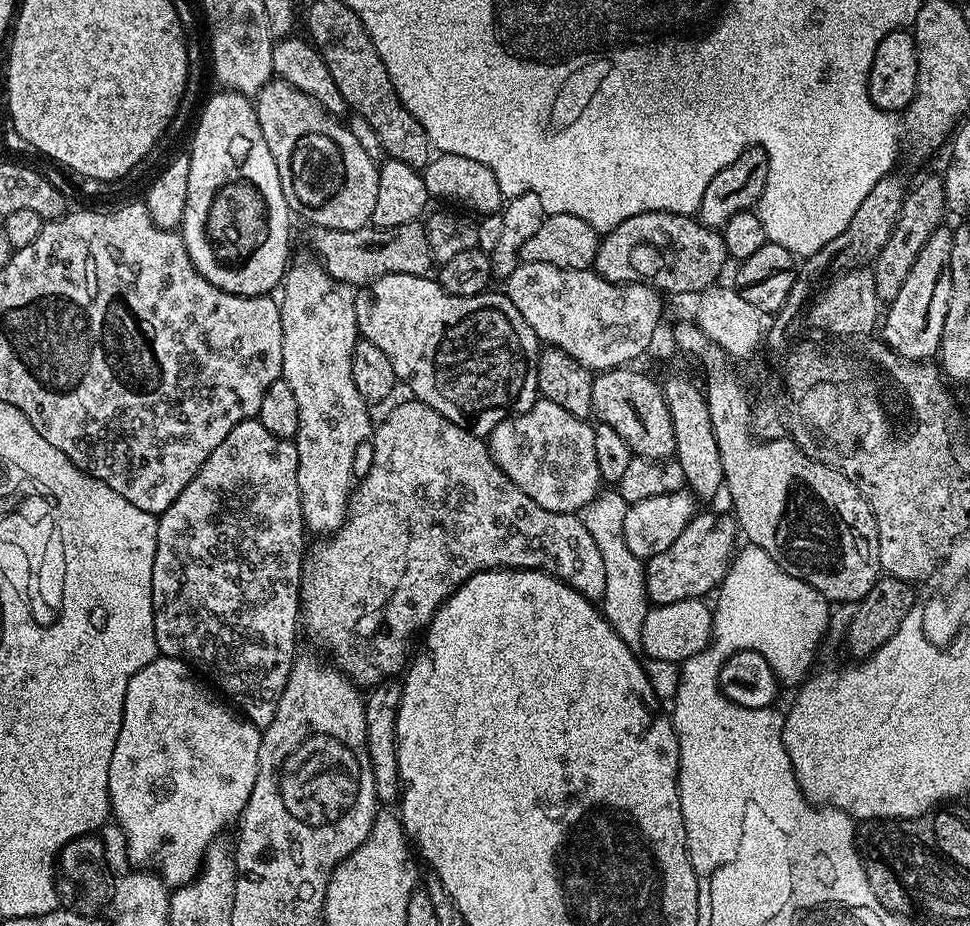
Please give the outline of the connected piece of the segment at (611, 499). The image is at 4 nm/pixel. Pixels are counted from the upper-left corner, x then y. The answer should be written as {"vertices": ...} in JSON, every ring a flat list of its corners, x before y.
{"vertices":[[601,491,586,507,580,509,580,521,590,530,590,538,594,538,599,552,602,554,602,566,606,570,606,590,602,601,604,617,610,626,633,650,640,648,642,638,642,622,646,622,646,614,650,601,646,594,646,578,644,577,645,561,640,560,626,546,626,538,622,534,622,522,626,522,628,503,615,491]]}

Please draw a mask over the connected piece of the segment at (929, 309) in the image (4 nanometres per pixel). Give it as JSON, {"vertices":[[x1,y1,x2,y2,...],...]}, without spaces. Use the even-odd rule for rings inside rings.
{"vertices":[[941,226,930,234,926,246,918,254,902,290,891,297,882,316,882,339,892,351,904,360,928,362,940,351,942,330,946,326,946,310,950,306,952,293,952,232]]}

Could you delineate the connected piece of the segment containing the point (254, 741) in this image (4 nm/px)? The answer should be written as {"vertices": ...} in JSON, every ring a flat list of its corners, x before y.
{"vertices":[[160,654,157,655,156,659,151,660,149,664,144,664,142,670,138,670,134,674,134,678,128,680,126,702,122,714,122,730,118,730,118,742,112,744,112,757,110,758,108,789,110,790,110,802,112,803,111,815,114,817,115,823,120,824,126,834,129,865,154,866,160,879,172,890,183,888,185,884,190,883,197,876,201,864,204,863,204,851,212,845,213,840,223,833,220,831,227,824,235,825,239,821,244,807,248,805,250,794,254,790,254,778,258,778,258,750,260,749,261,729,257,728,243,715,233,711,227,703,224,703,225,705,219,704,195,678,197,679,190,671,189,665,185,664,183,660,176,660,172,656]]}

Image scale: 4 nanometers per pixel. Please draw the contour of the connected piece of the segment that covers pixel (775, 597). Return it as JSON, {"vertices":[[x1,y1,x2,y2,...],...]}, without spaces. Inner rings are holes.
{"vertices":[[749,543,743,547,733,555,715,597,712,641,706,651,717,661,723,662,736,652,754,650,762,654,766,662,770,662,770,670,774,670,781,685,799,686,813,671,816,647,824,632,829,631,829,601,814,590,814,586,782,570,782,566,778,566,778,562,774,562,766,550]]}

